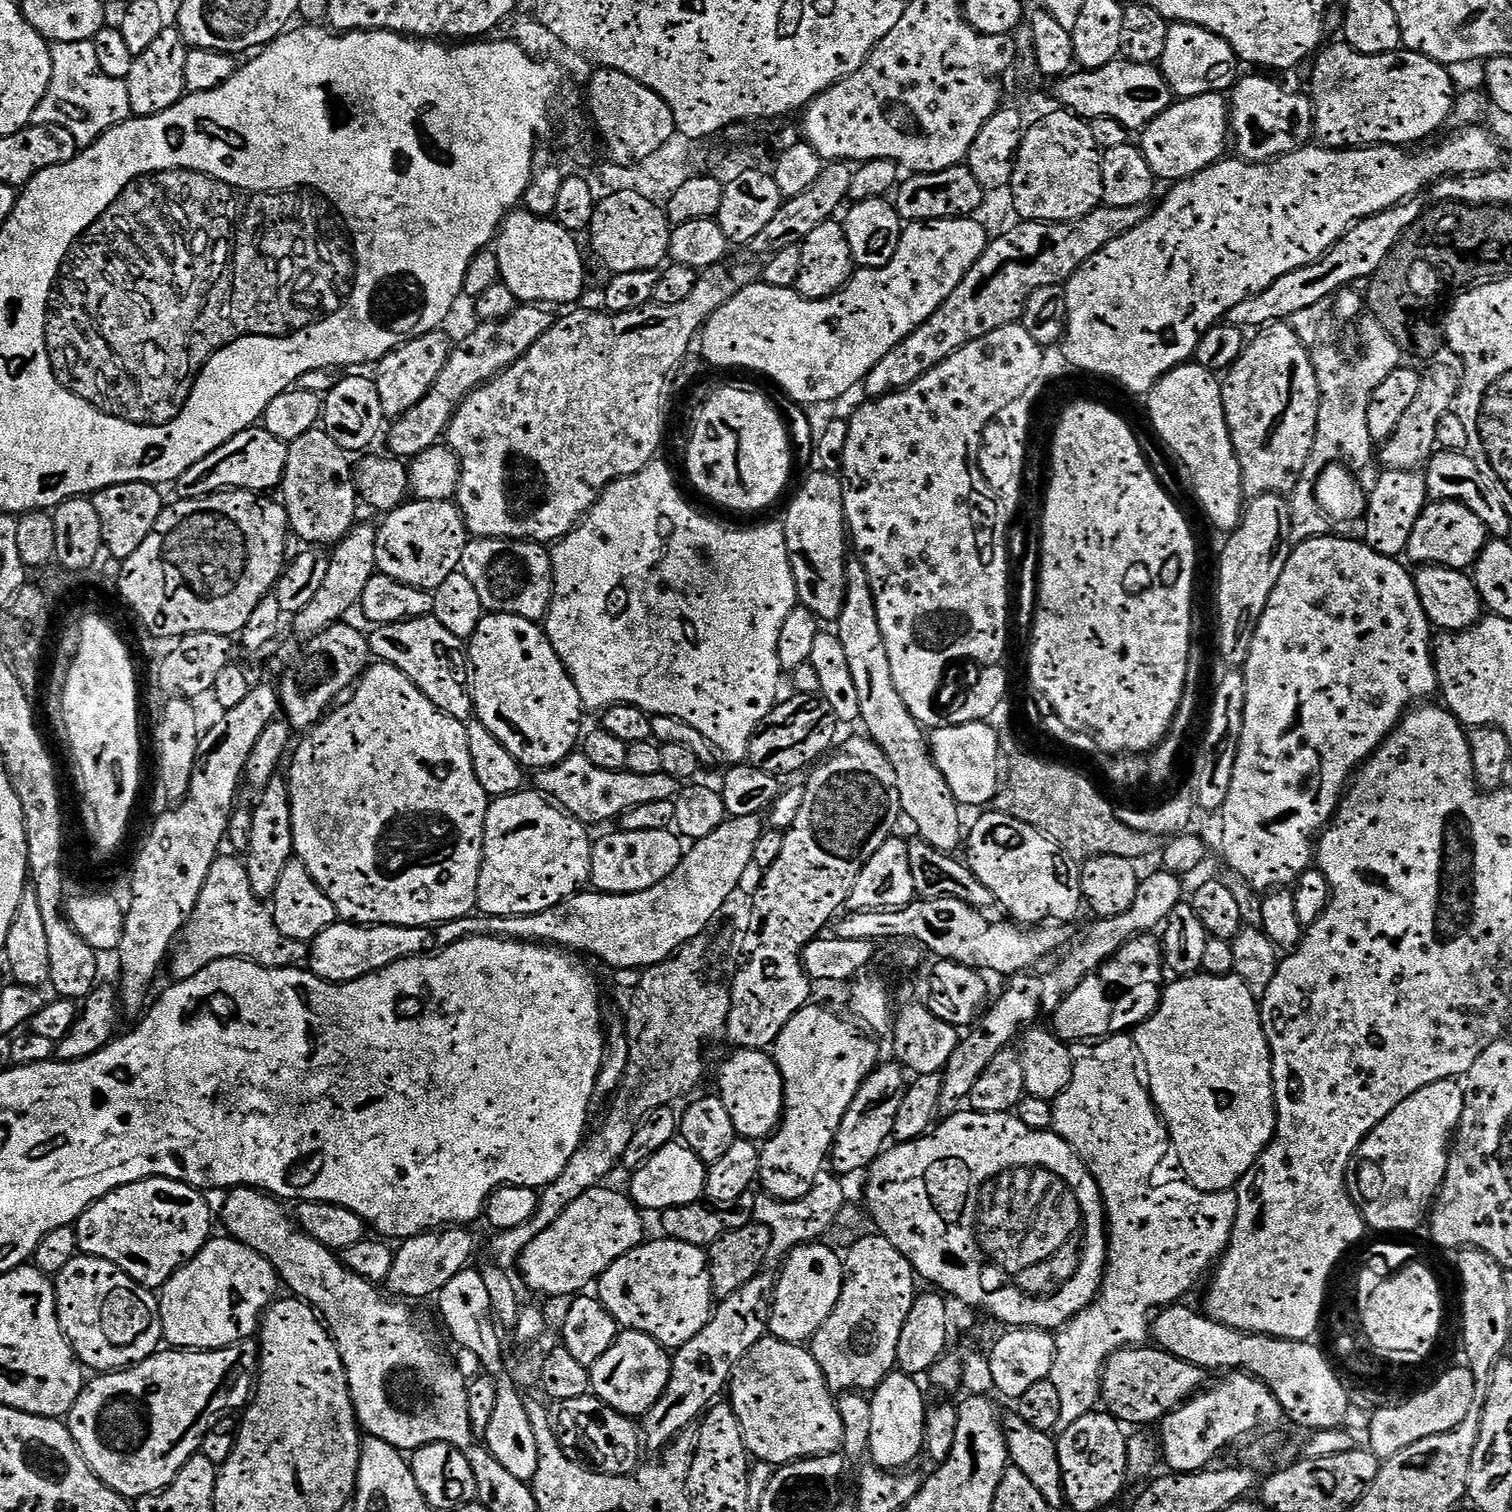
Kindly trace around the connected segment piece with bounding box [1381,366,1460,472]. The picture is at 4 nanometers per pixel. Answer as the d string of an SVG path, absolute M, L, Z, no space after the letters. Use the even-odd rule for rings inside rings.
M1444 366L1433 368L1430 376L1423 375L1418 394L1408 410L1399 419L1392 438L1383 443L1382 462L1389 471L1412 472L1423 469L1432 459L1437 449L1437 426L1441 418L1451 411L1451 404L1459 393L1460 384L1453 374Z

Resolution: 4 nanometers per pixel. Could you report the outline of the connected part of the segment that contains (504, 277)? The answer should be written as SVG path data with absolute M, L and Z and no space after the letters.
M527 210L509 212L494 241L500 279L521 305L553 306L572 304L584 292L584 256L576 245L577 237L567 232L555 218L535 216Z

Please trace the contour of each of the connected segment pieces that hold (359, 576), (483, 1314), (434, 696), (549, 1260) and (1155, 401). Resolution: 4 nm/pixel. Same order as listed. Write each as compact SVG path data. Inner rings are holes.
M363 522L357 523L352 531L344 537L335 547L328 561L326 582L322 582L317 596L306 606L306 610L295 613L291 617L292 628L301 636L301 641L307 642L310 637L317 636L332 624L339 624L351 608L355 609L362 598L362 590L366 590L366 582L377 575L376 566L376 533L375 527L371 528Z
M469 1266L463 1272L454 1274L450 1282L438 1294L440 1300L440 1316L448 1327L448 1332L469 1352L476 1356L483 1371L495 1378L497 1397L494 1414L486 1429L483 1443L488 1452L494 1456L516 1479L530 1482L538 1470L538 1442L534 1438L534 1426L530 1422L530 1414L526 1414L526 1400L521 1389L512 1381L511 1371L504 1370L504 1348L500 1345L501 1333L494 1323L494 1313L490 1302L490 1290L486 1290L483 1271ZM504 1372L504 1373L503 1373ZM501 1375L501 1376L500 1376Z
M435 615L424 616L421 620L407 620L404 624L376 626L371 631L370 643L375 657L402 670L402 674L406 674L406 678L410 678L410 682L414 682L414 686L418 686L418 690L422 690L422 694L426 694L426 698L430 698L430 702L438 706L438 710L450 714L450 718L465 722L473 719L474 692L470 687L470 660L466 655L465 641L450 634L450 630L446 630L446 626L442 626Z
M597 1186L586 1190L582 1198L570 1202L570 1206L558 1219L551 1224L530 1246L526 1246L524 1255L518 1261L520 1272L528 1283L532 1292L541 1292L544 1298L549 1297L575 1297L583 1293L588 1283L599 1281L600 1275L618 1258L625 1256L630 1250L634 1250L639 1244L645 1243L644 1220L641 1209L632 1203L627 1195L615 1192L608 1186Z
M1189 362L1164 375L1149 392L1146 403L1153 428L1184 466L1209 522L1223 534L1230 534L1240 524L1246 497L1241 464L1225 420L1221 383L1215 373Z

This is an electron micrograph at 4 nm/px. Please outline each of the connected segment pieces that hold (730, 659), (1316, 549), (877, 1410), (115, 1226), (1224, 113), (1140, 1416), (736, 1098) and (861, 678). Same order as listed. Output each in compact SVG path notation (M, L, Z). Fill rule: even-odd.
M653 462L639 472L637 476L627 476L613 481L603 492L593 508L584 517L582 523L573 529L571 535L564 537L551 549L552 557L552 605L542 627L548 634L548 640L554 646L558 658L572 675L574 686L582 698L585 709L600 708L607 710L617 704L626 704L629 708L640 708L652 716L673 716L706 734L713 749L718 750L728 762L748 760L748 742L756 733L756 728L776 707L780 692L782 669L779 662L779 635L783 624L793 608L797 607L796 583L792 573L792 564L788 560L788 547L783 527L748 528L745 532L735 532L732 528L723 528L716 520L695 512L684 501L682 493L672 481L672 472L661 462Z
M1334 535L1316 536L1293 547L1292 553L1288 555L1286 570L1282 570L1282 578L1278 578L1278 586L1274 586L1274 594L1270 594L1270 602L1266 602L1266 610L1256 627L1248 661L1242 666L1245 678L1244 721L1234 774L1222 809L1224 825L1220 828L1220 848L1224 851L1225 862L1259 894L1287 889L1313 867L1314 837L1331 825L1354 773L1387 740L1388 735L1395 732L1396 725L1404 719L1409 709L1427 701L1424 700L1427 696L1435 697L1438 692L1434 629L1422 610L1413 573L1408 573L1400 565L1399 559L1375 552L1363 539L1343 540Z
M893 1370L871 1393L870 1460L883 1470L904 1470L924 1452L924 1392L906 1373Z
M151 1176L149 1180L139 1180L133 1184L127 1184L121 1188L115 1188L110 1194L106 1194L100 1200L94 1201L90 1207L76 1221L74 1227L76 1229L76 1246L83 1255L97 1256L106 1262L114 1262L114 1266L118 1266L130 1278L134 1278L134 1282L138 1282L144 1288L159 1290L163 1288L166 1281L174 1275L183 1264L188 1264L198 1254L198 1250L202 1250L202 1246L206 1246L208 1240L213 1239L212 1232L212 1208L208 1205L208 1200L203 1191L198 1188L191 1188L189 1184L182 1180L171 1180L170 1178L162 1178L161 1176Z
M1219 92L1202 94L1189 100L1177 99L1170 107L1158 114L1139 133L1138 147L1144 153L1150 170L1154 170L1157 181L1175 182L1185 180L1225 155L1224 147L1230 144L1230 104Z
M1137 1346L1116 1351L1104 1365L1101 1376L1101 1401L1109 1415L1123 1425L1148 1426L1159 1423L1194 1396L1202 1385L1207 1371L1192 1363L1184 1363L1158 1346Z
M736 1050L720 1068L720 1092L718 1099L726 1106L726 1114L734 1122L737 1137L753 1142L763 1142L780 1126L784 1115L784 1079L775 1059L764 1050Z
M874 640L872 644L876 646L870 646L870 652L874 652L870 656L846 656L862 705L859 723L864 724L863 731L867 739L875 742L883 750L890 766L894 766L900 795L900 811L907 819L908 816L912 819L913 826L920 831L919 839L940 852L955 853L955 848L960 844L962 829L958 818L959 804L952 793L953 788L946 786L942 770L938 770L932 760L930 740L925 729L916 721L914 714L906 710L906 702L902 702L898 690L894 687L894 674L890 674L886 642Z

